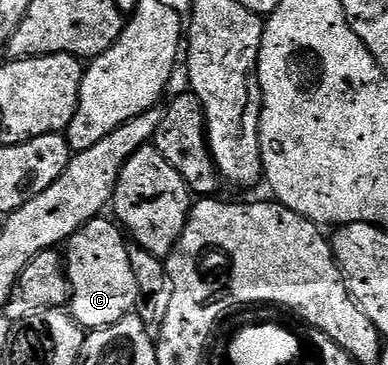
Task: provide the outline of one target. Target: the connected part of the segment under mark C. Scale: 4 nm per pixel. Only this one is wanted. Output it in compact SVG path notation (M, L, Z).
M100 216L89 220L65 243L65 269L71 286L69 309L75 321L87 332L117 324L117 320L136 309L139 301L137 279L129 264L128 239L124 231L108 218Z

